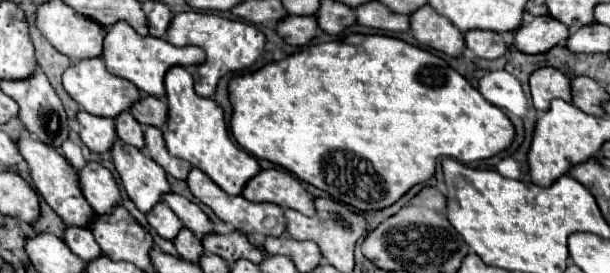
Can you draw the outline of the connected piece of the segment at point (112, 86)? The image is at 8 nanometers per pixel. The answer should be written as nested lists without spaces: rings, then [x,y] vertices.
[[[102,57],[80,59],[78,63],[70,65],[62,75],[62,83],[64,83],[64,89],[70,93],[70,97],[78,101],[78,105],[84,111],[92,115],[100,115],[100,117],[116,117],[118,113],[130,109],[130,105],[140,97],[140,91],[132,83],[104,69]]]

